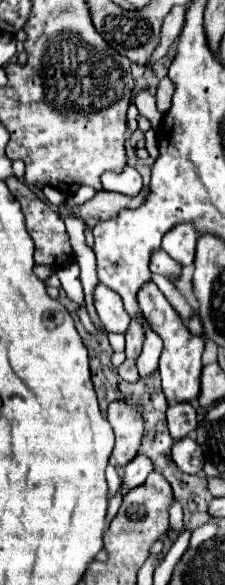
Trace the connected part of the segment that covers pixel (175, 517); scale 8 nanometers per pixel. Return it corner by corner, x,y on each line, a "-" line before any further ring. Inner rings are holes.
174,500
168,512
170,512
170,526
174,528
174,532
170,534
170,538
172,538
172,542
174,542
174,540
178,538
178,534
182,532
182,506

